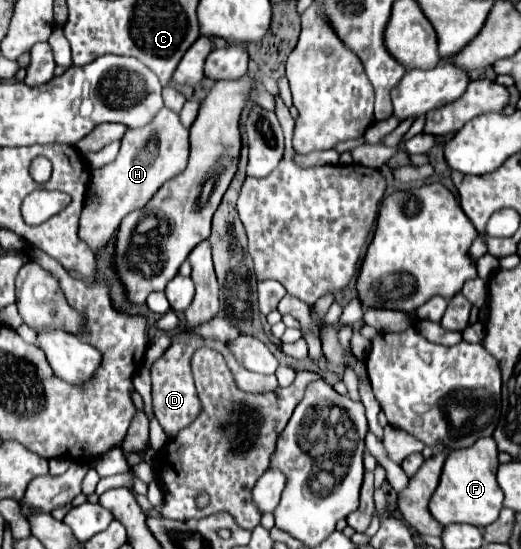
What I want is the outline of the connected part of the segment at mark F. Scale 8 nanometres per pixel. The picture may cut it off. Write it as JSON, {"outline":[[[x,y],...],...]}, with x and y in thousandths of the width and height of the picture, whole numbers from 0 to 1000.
{"outline":[[[925,798],[894,820],[864,823],[860,838],[852,842],[845,882],[833,893],[821,918],[825,936],[848,958],[887,951],[929,962],[944,954],[956,944],[967,911],[967,900],[952,878],[952,856],[956,856],[956,816],[948,798]]]}

